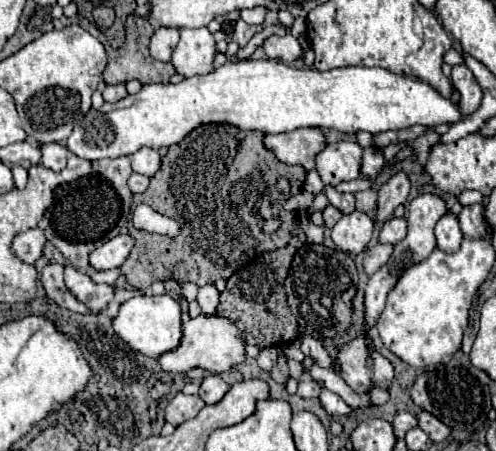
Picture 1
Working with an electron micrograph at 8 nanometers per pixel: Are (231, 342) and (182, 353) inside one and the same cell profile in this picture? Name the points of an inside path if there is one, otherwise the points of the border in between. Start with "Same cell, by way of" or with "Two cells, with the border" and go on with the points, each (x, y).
Same cell, by way of (207, 344)

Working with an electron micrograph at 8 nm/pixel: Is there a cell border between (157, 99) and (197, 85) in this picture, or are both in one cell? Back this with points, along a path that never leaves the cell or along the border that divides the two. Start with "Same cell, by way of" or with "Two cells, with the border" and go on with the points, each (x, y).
Same cell, by way of (176, 106)

